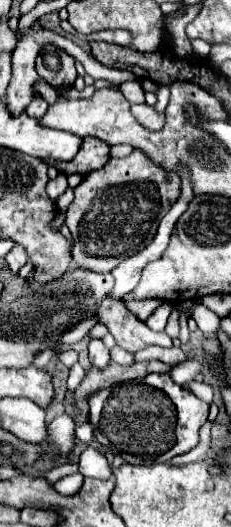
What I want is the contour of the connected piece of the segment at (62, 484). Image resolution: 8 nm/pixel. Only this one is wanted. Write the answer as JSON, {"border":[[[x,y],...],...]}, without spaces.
{"border":[[[71,474],[71,476],[65,476],[65,478],[57,480],[53,486],[55,486],[55,490],[57,490],[59,494],[71,496],[71,494],[77,494],[77,492],[81,490],[83,480],[85,480],[85,478],[83,478],[81,474]]]}

